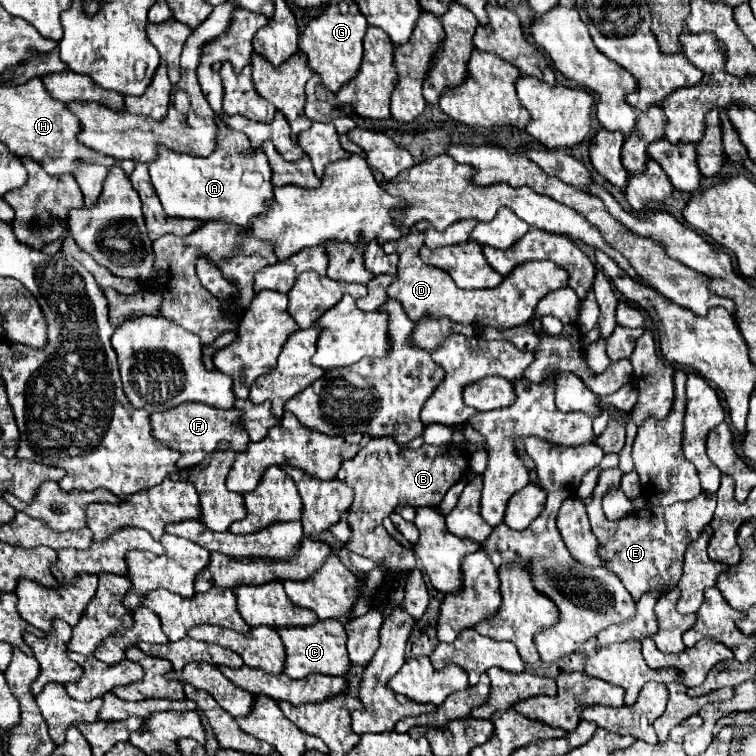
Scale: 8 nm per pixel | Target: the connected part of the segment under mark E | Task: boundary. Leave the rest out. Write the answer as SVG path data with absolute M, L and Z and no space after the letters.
M619 468L605 469L598 476L598 483L592 492L592 502L588 506L588 518L592 532L602 544L602 558L608 560L608 568L622 580L634 600L654 588L672 590L682 574L684 552L692 540L702 534L702 528L710 524L716 508L716 496L702 492L688 502L676 502L672 506L660 506L650 510L634 510L628 518L620 522L606 520L602 509L602 499L612 487L619 488L623 473Z

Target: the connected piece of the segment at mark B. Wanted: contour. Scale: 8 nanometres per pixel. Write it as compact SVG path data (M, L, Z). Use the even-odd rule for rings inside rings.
M372 438L354 458L344 462L342 468L346 470L346 484L354 490L354 502L348 510L348 524L352 528L348 550L374 560L394 574L402 574L414 570L416 558L402 544L392 544L392 536L382 528L382 518L400 504L414 508L438 506L444 494L470 470L470 452L456 444L422 444L418 450L402 450L392 438Z

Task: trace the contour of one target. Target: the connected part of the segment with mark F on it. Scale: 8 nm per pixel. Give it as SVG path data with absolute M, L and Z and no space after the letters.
M188 402L188 404L180 404L164 414L152 414L150 422L152 422L152 434L164 442L166 446L182 452L182 460L178 462L180 470L192 468L196 466L204 454L212 454L214 450L234 450L236 454L244 452L250 444L250 438L244 430L244 426L240 424L240 416L242 410L238 408L230 408L230 410L218 410L206 404L196 404L196 402Z

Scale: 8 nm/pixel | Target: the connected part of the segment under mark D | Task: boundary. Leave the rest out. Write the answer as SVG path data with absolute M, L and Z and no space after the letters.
M414 232L406 234L398 240L396 252L400 256L398 262L398 274L392 286L388 286L388 296L396 298L410 320L422 318L426 312L432 316L448 316L462 324L478 324L478 326L492 326L492 328L510 328L524 324L532 312L536 310L536 304L544 294L552 290L560 290L568 284L568 274L560 270L554 262L524 262L508 278L504 278L496 288L486 290L462 290L454 284L448 272L428 266L420 260L418 250L424 246L424 234Z

